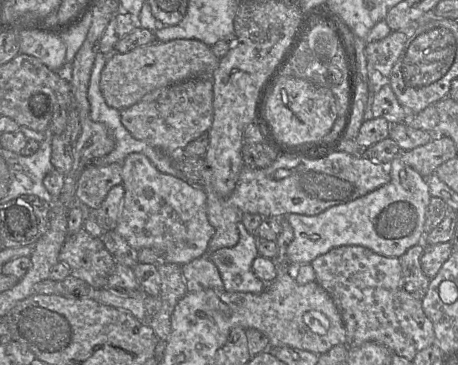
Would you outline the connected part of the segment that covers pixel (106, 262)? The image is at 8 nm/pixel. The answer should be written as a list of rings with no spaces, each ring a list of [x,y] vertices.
[[[83,228],[69,233],[59,253],[59,262],[70,269],[71,275],[94,288],[104,288],[115,270],[117,261],[100,238]]]

